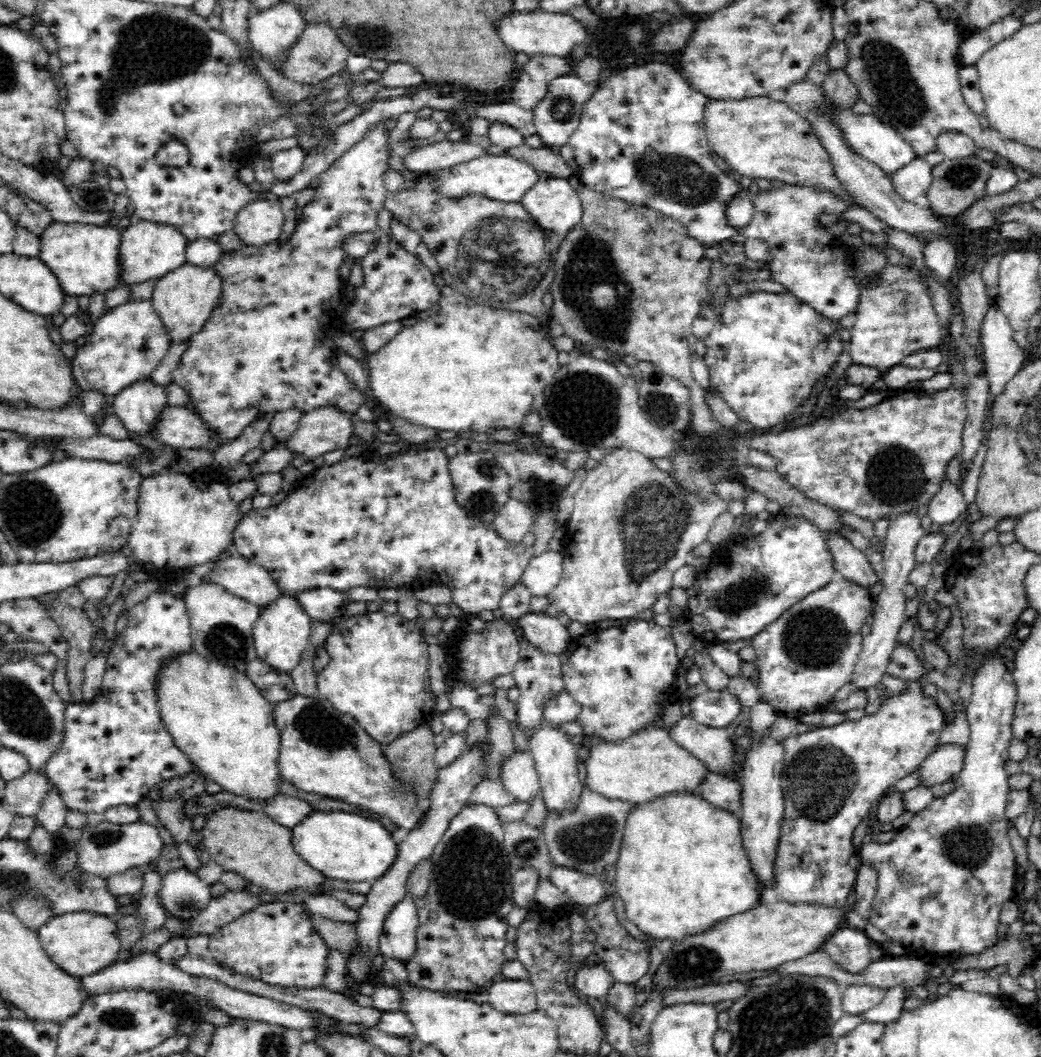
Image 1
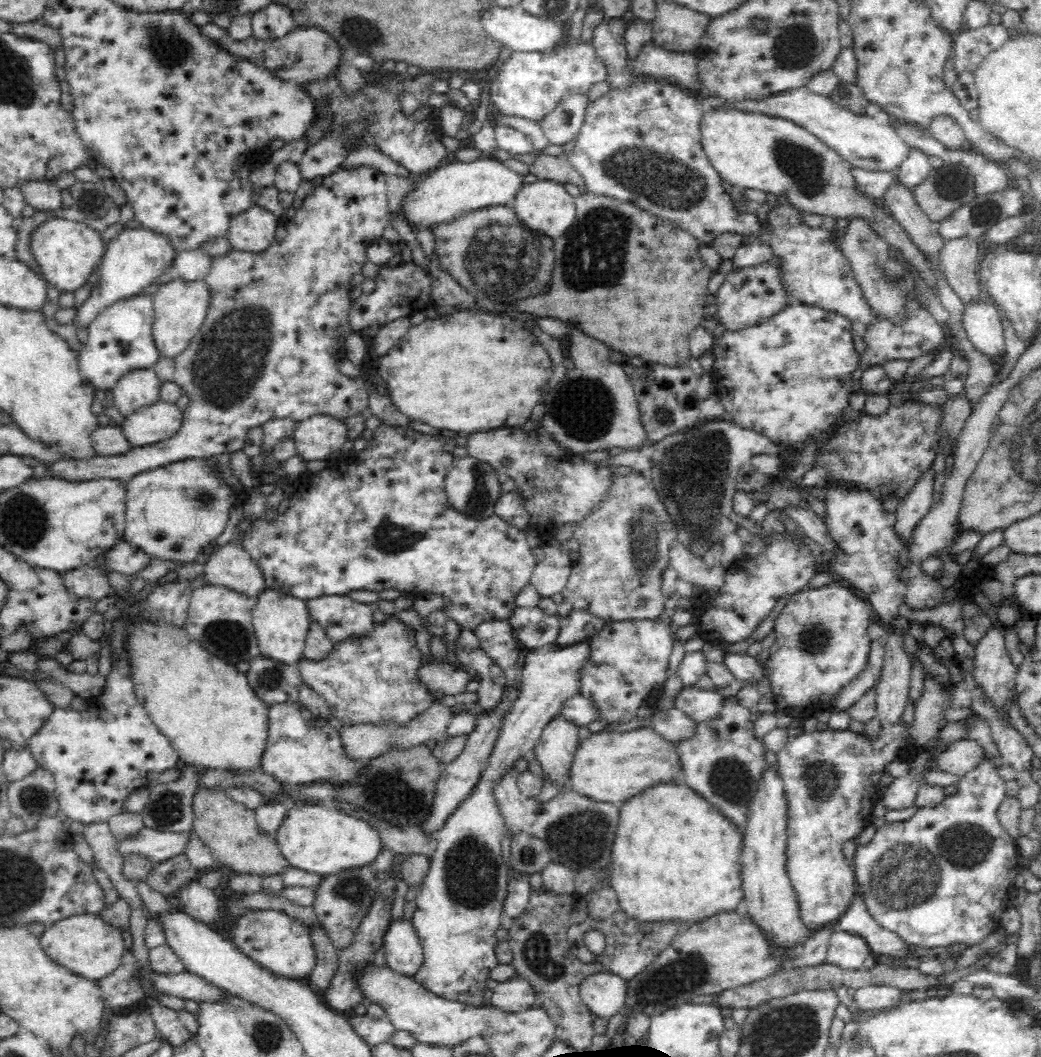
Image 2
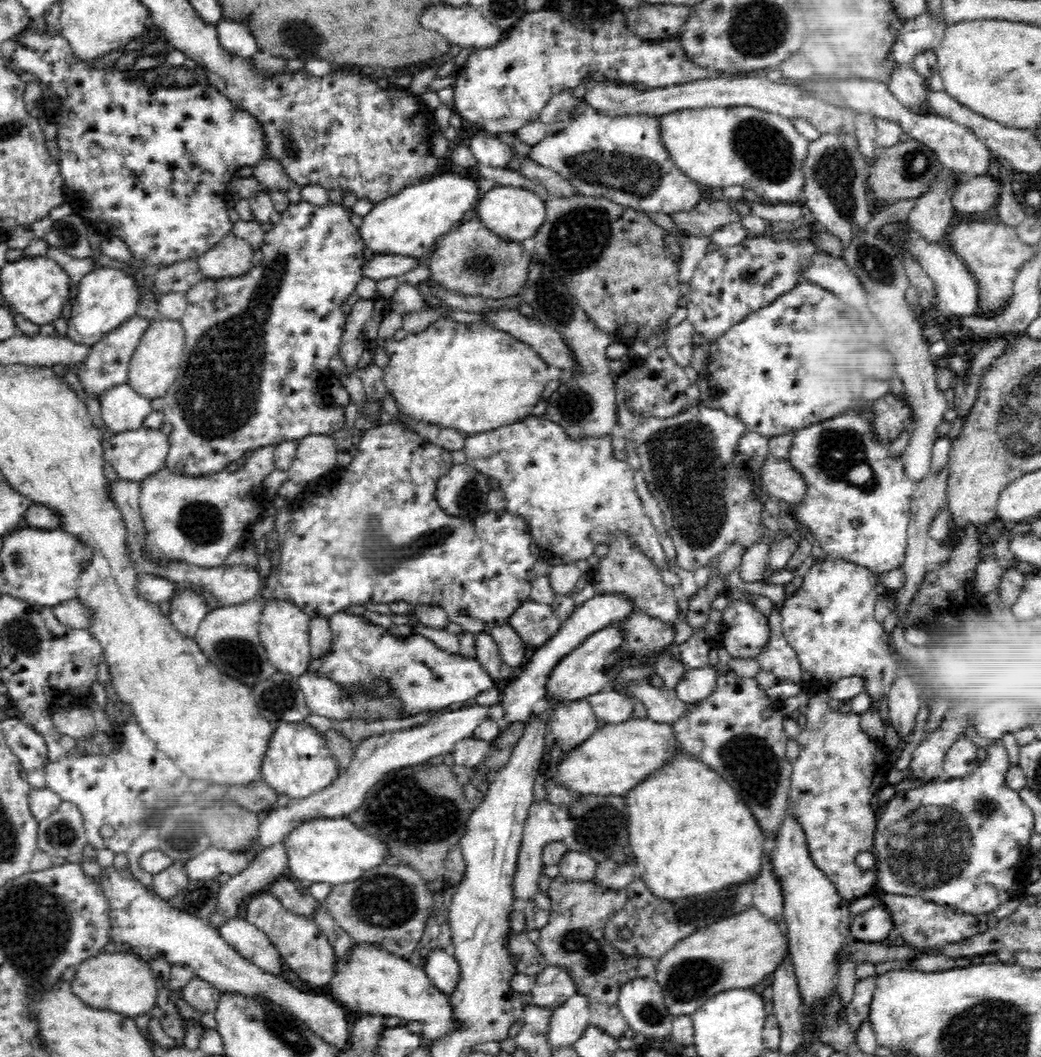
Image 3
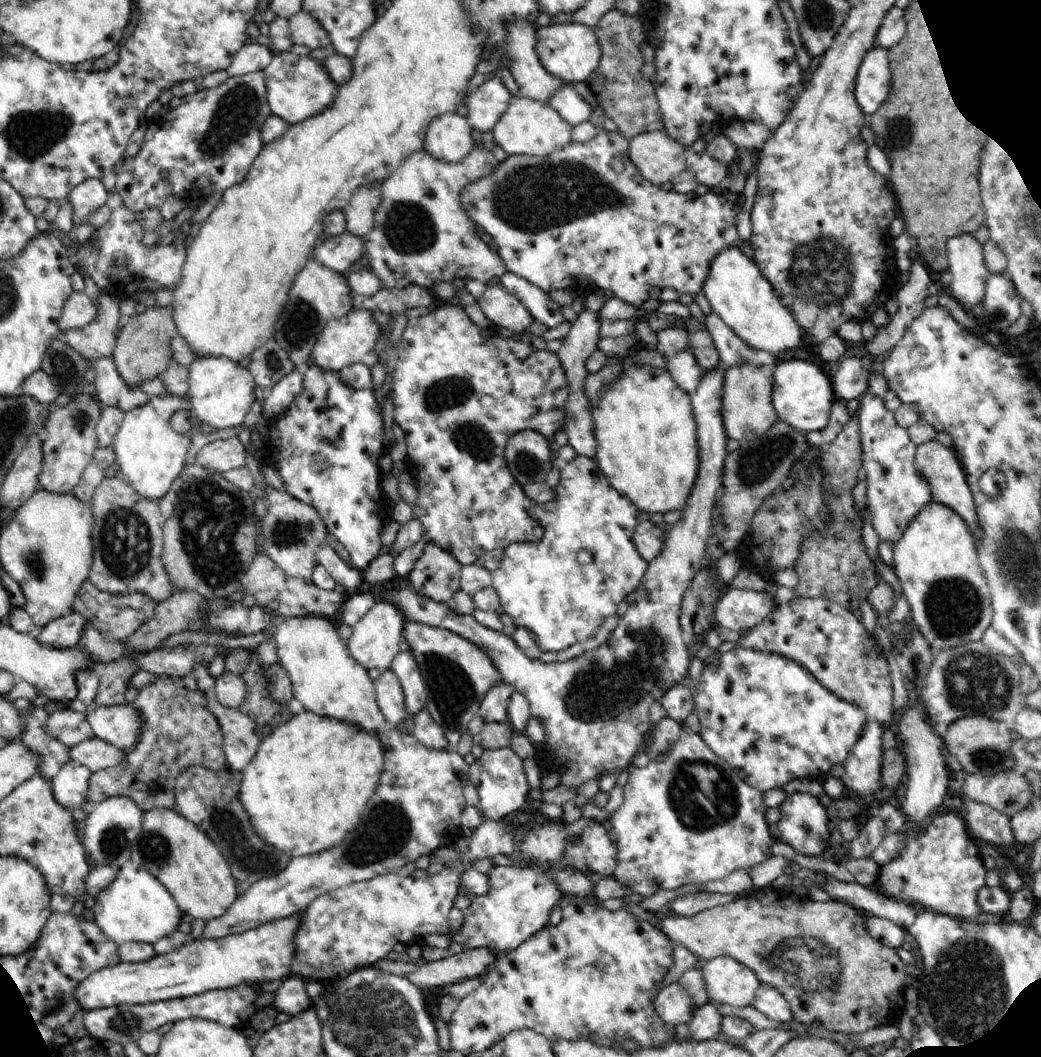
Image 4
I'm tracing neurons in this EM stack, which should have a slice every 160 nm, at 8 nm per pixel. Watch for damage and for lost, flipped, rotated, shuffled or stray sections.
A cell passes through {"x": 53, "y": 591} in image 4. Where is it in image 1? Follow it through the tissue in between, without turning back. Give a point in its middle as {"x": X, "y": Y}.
{"x": 494, "y": 1050}

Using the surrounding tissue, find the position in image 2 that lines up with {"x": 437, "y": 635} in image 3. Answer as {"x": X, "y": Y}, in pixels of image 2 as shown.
{"x": 429, "y": 628}

